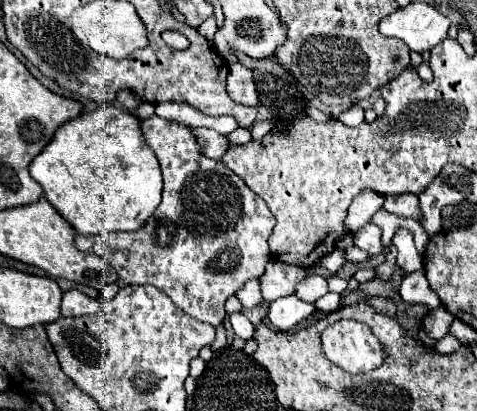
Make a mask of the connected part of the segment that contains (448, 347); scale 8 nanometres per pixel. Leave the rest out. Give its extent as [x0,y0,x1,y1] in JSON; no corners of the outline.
[436,337,460,355]

